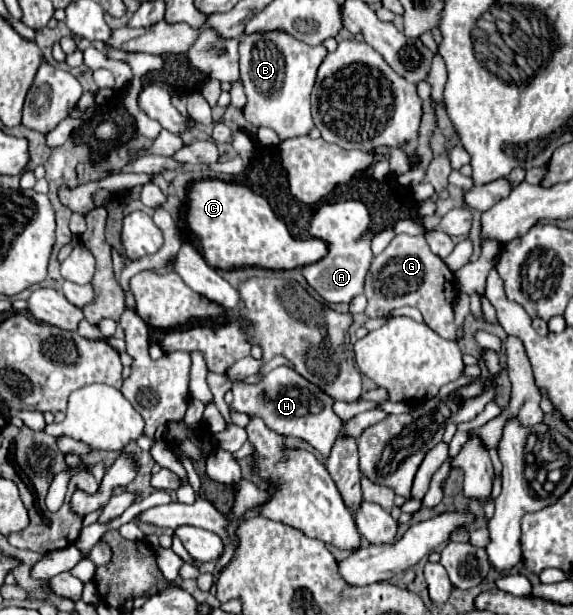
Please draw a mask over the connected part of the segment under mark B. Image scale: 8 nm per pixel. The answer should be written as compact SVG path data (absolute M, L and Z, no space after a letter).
M267 31L247 35L239 43L239 55L241 79L247 95L245 119L255 127L273 129L281 141L307 135L315 127L309 95L315 85L317 69L323 63L323 57L327 57L327 49L323 45L311 47L283 31Z

